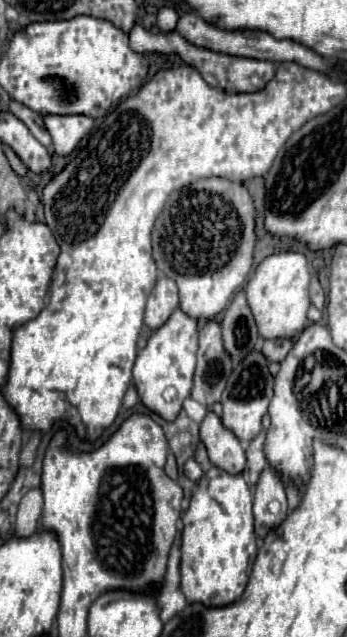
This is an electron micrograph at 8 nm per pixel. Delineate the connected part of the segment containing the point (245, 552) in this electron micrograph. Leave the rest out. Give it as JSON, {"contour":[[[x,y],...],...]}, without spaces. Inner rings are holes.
{"contour":[[[211,468],[203,474],[191,498],[191,506],[183,514],[179,588],[189,604],[231,604],[231,600],[239,600],[243,594],[257,554],[251,504],[253,496],[241,474],[231,476],[221,468]]]}

